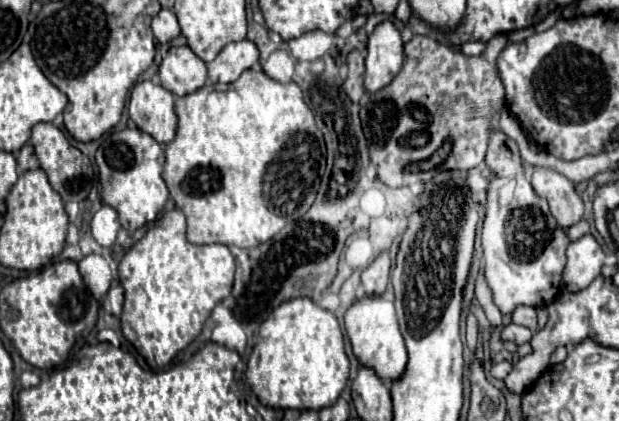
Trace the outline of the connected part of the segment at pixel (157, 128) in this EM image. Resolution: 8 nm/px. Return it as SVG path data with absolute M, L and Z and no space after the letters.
M143 80L135 84L131 92L129 114L139 130L151 134L159 144L167 144L173 140L177 130L173 104L175 98L169 90L153 84L151 80Z

